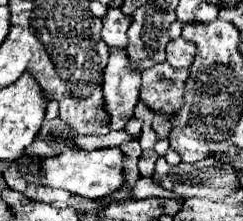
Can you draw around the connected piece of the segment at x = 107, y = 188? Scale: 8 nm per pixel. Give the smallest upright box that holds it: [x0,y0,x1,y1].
[27,149,123,199]

